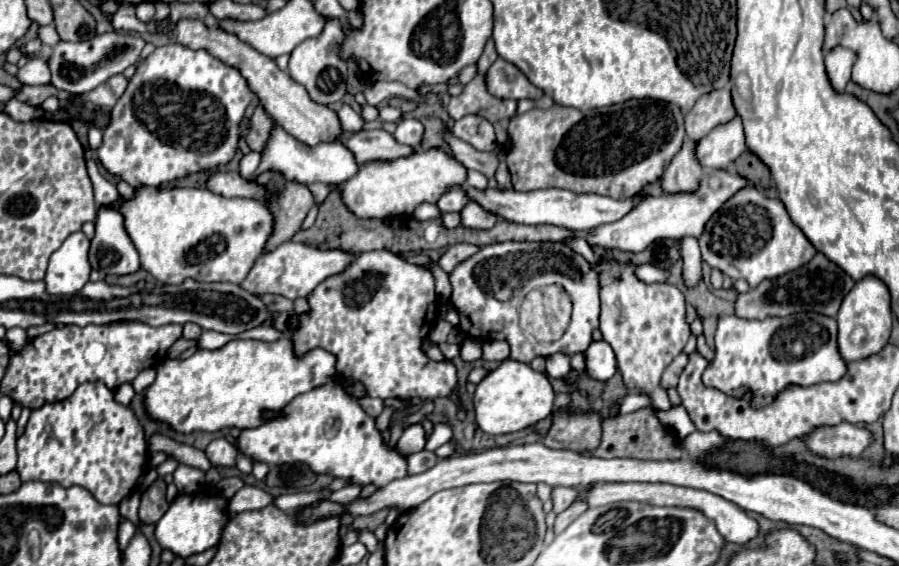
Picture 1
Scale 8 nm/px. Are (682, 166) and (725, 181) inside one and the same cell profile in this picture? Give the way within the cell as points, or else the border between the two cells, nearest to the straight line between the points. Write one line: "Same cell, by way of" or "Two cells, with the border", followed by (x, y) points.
Two cells, with the border (661, 192), (669, 194), (676, 194), (681, 192), (694, 192), (698, 188), (704, 169)

